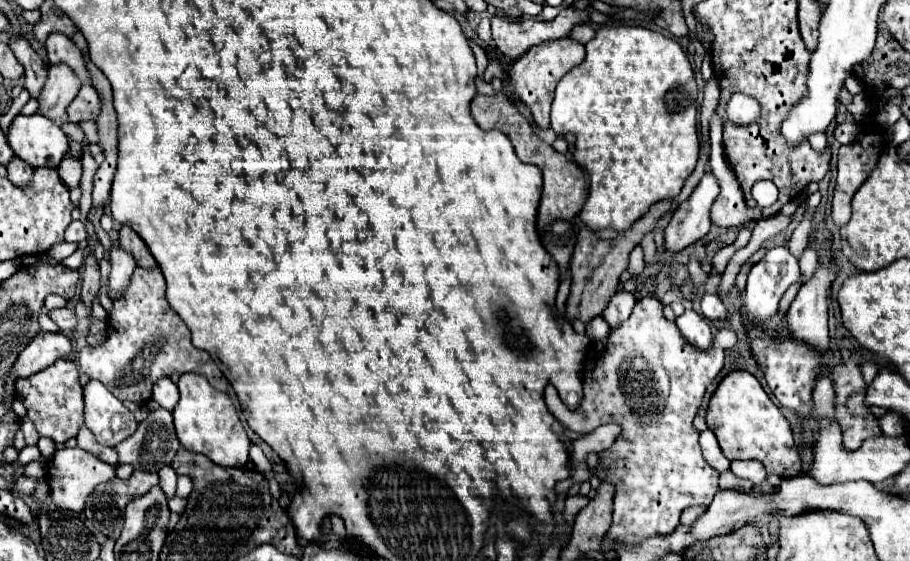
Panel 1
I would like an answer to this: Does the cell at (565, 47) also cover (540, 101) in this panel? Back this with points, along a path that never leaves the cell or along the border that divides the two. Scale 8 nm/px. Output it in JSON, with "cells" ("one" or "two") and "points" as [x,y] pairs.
{"cells":"one","points":[[543,72]]}

